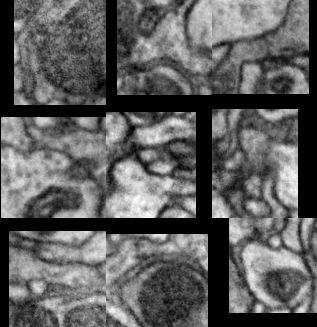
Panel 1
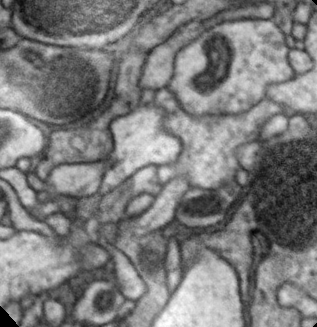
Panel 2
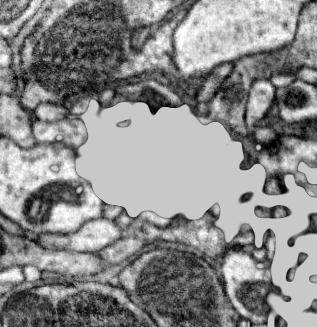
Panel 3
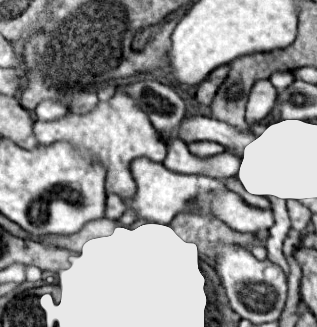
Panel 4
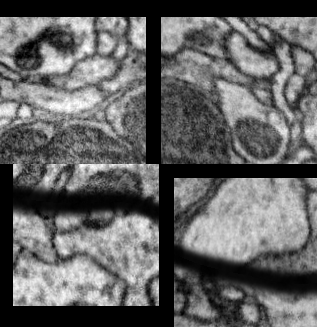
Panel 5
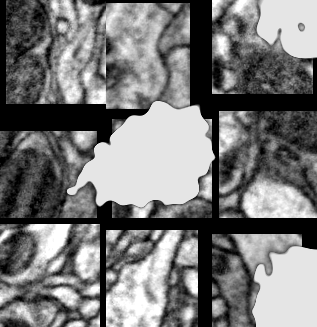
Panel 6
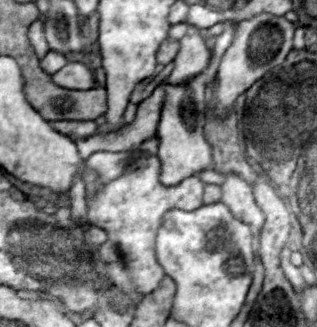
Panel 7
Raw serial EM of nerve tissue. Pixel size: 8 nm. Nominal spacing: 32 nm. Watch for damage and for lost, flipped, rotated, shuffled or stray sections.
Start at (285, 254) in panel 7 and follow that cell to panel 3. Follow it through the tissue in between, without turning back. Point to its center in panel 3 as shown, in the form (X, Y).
(15, 275)

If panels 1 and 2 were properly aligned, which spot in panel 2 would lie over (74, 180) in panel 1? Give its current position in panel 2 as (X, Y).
(215, 99)

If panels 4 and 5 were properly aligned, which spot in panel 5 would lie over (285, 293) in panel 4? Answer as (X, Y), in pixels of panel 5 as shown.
(288, 138)

